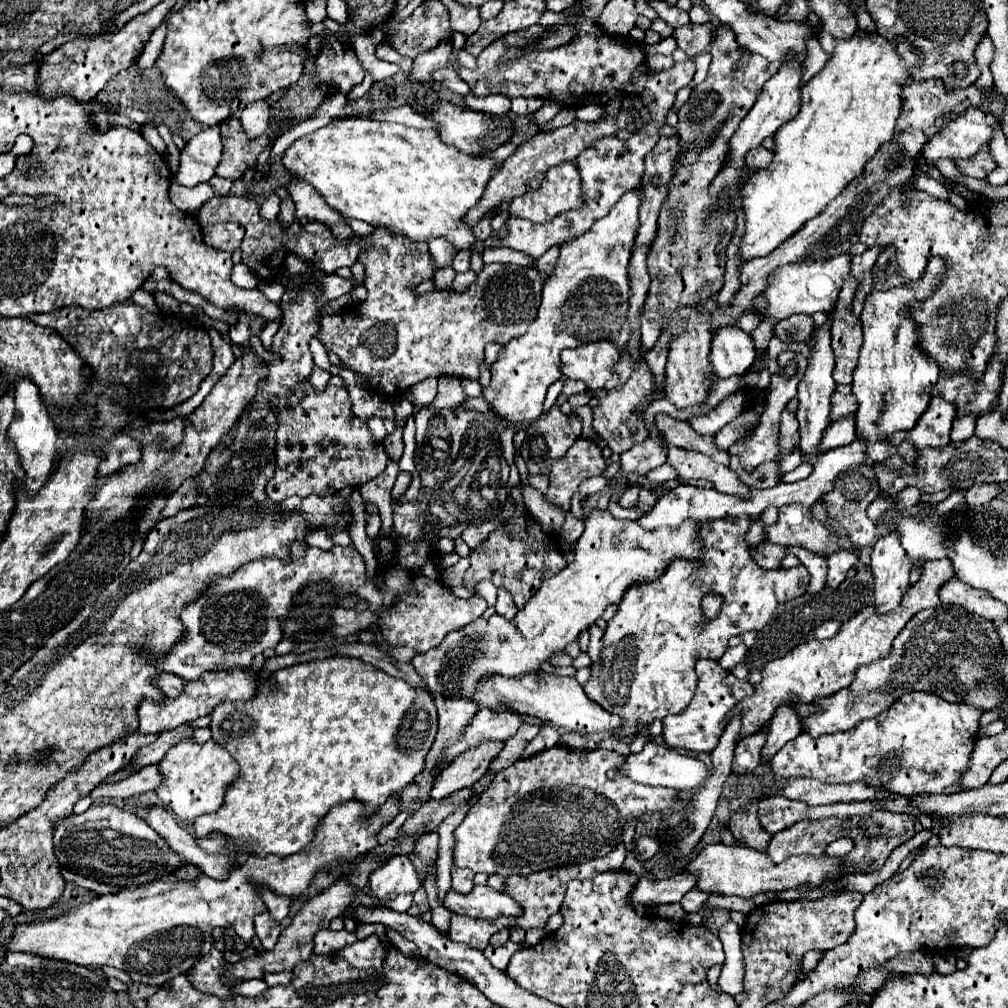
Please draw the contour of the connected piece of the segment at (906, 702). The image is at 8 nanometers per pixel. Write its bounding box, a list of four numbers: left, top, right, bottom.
[769,691,983,795]

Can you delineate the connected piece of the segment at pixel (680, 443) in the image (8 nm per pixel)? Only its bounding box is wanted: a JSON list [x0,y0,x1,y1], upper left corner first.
[655,413,729,465]

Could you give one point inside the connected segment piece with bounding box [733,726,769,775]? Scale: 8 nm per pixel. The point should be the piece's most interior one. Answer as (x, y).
(747, 753)

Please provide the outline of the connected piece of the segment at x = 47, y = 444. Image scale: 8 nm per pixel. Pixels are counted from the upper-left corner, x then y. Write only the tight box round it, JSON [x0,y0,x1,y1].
[7,377,57,493]

